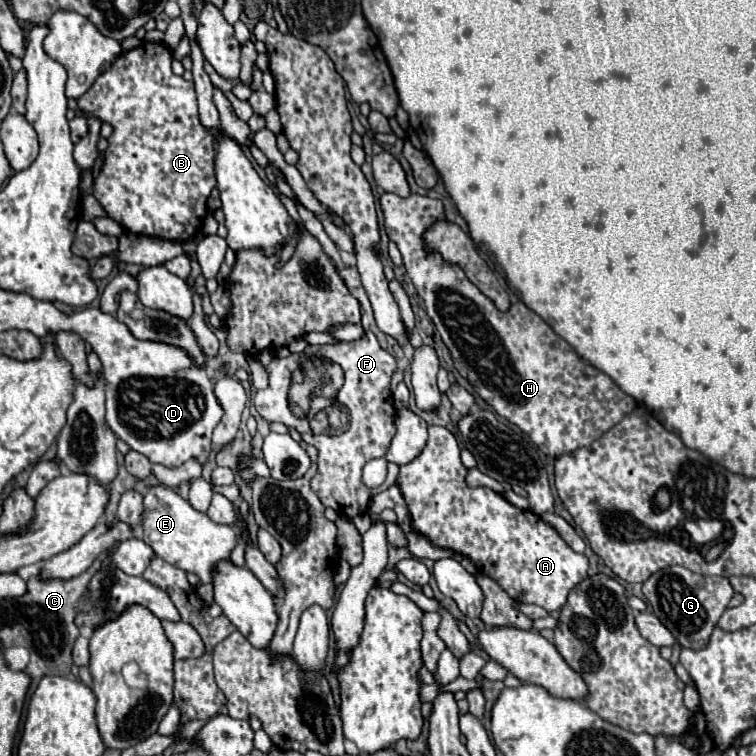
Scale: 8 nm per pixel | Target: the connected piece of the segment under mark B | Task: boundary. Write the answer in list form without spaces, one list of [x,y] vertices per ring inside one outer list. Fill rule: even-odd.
[[[143,42],[141,46],[123,52],[79,98],[79,110],[113,126],[113,134],[107,138],[109,146],[105,150],[101,174],[93,184],[93,196],[101,202],[107,216],[133,234],[185,242],[201,230],[207,214],[207,198],[215,188],[215,138],[221,130],[213,128],[207,132],[207,128],[203,128],[193,82],[175,76],[171,72],[171,60],[169,48],[161,42]]]

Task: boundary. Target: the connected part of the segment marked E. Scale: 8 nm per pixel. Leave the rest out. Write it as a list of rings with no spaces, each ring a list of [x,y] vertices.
[[[165,486],[149,488],[145,494],[145,512],[141,518],[143,542],[153,548],[153,552],[165,562],[193,572],[201,582],[211,582],[215,576],[215,564],[227,560],[237,546],[237,532],[233,526],[215,524],[207,514],[195,510],[187,500]]]

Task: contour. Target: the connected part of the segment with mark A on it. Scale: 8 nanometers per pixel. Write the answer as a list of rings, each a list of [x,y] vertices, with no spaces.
[[[429,426],[429,440],[423,452],[415,460],[411,460],[411,464],[399,468],[397,486],[401,488],[401,494],[407,502],[413,530],[425,536],[433,546],[449,548],[457,554],[467,556],[481,574],[497,580],[497,584],[517,602],[537,604],[543,606],[547,612],[561,610],[569,590],[587,576],[587,556],[571,550],[567,542],[557,534],[557,530],[543,522],[541,516],[533,514],[531,510],[521,510],[509,504],[499,492],[491,488],[469,486],[465,480],[469,470],[463,466],[459,454],[459,444],[447,428]]]

